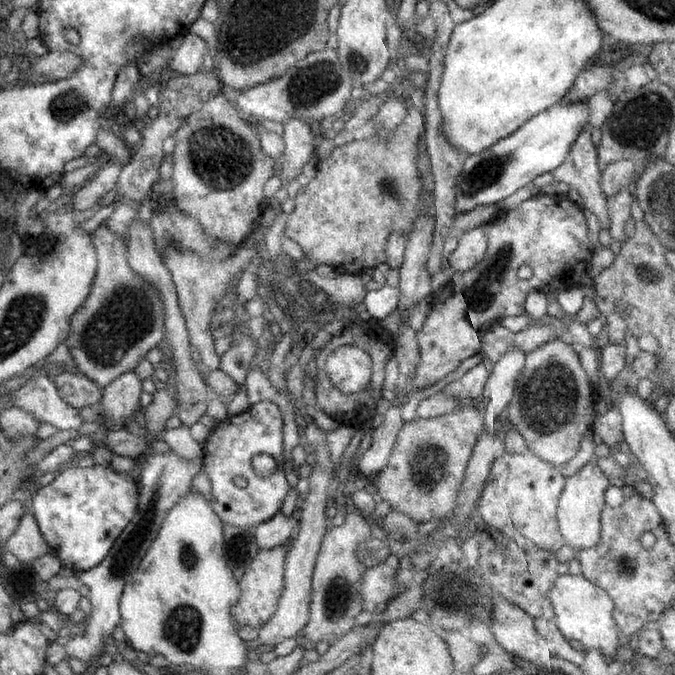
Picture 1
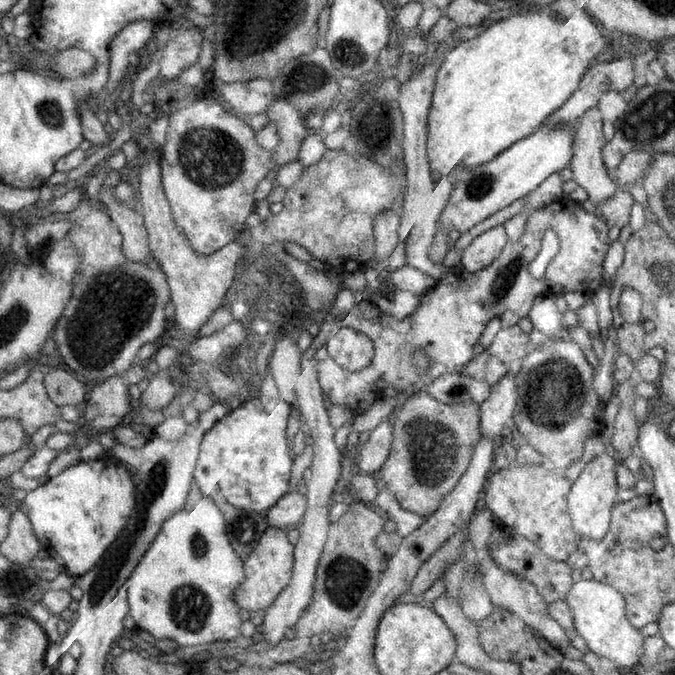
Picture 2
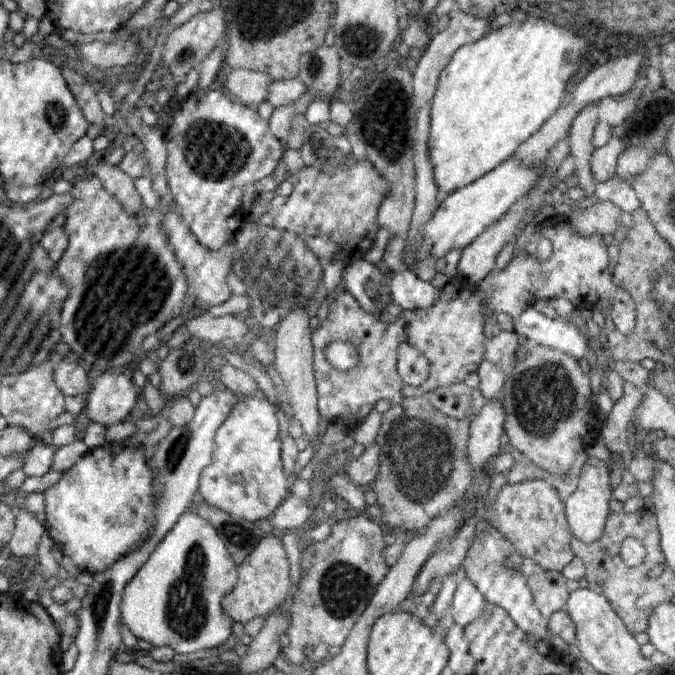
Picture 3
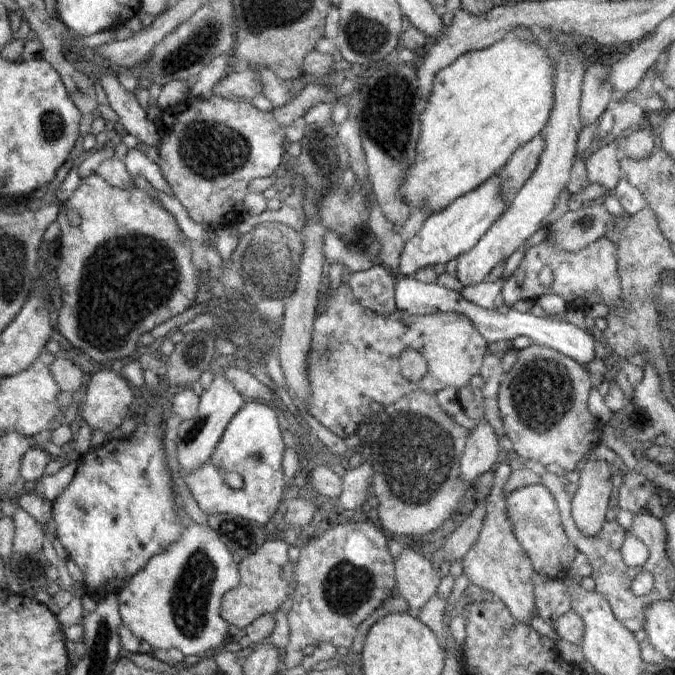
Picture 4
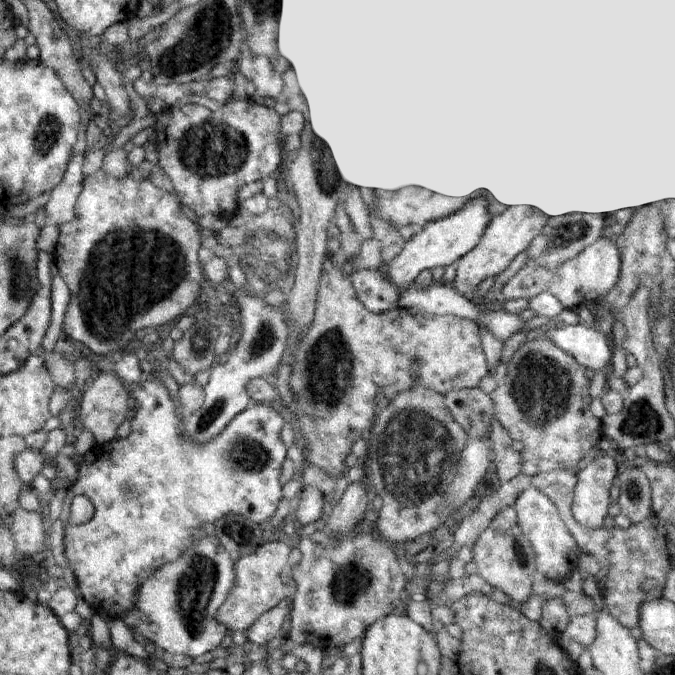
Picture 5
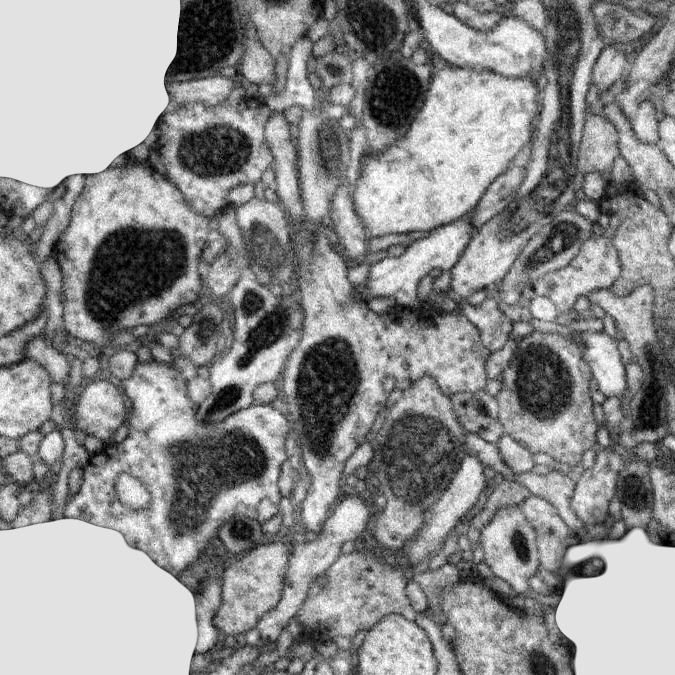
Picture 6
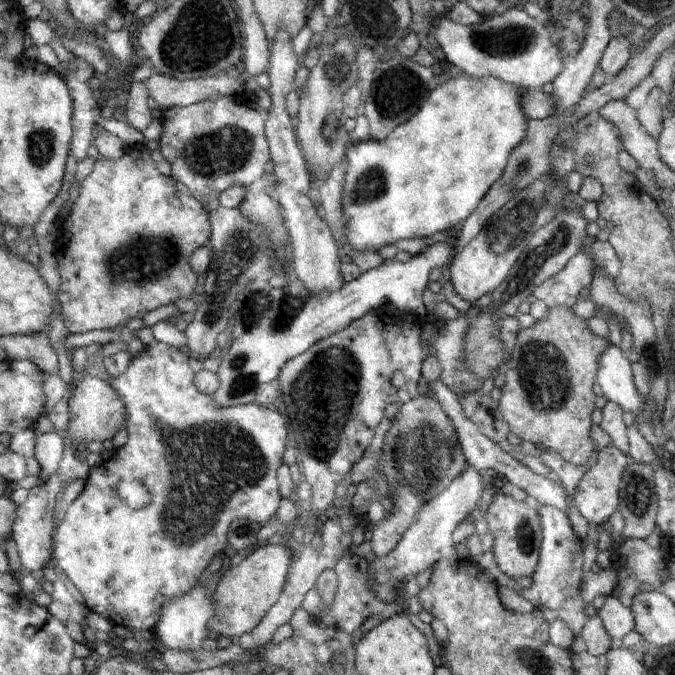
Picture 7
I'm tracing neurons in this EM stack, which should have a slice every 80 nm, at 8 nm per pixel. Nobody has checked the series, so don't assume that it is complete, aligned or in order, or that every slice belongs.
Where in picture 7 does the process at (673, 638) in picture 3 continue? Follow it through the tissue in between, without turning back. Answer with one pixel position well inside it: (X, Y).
(657, 620)

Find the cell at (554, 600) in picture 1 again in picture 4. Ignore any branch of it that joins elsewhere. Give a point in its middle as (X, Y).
(614, 651)

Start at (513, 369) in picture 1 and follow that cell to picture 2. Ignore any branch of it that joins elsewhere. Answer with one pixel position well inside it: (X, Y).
(500, 406)

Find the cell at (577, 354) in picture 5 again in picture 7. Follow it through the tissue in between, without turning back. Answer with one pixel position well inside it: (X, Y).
(614, 369)

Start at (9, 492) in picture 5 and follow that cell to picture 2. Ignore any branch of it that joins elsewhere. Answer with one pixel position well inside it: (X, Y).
(6, 438)

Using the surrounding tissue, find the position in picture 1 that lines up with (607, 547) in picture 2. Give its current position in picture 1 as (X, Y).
(597, 546)

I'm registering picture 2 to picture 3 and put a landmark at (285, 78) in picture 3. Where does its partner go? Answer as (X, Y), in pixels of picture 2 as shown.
(278, 86)

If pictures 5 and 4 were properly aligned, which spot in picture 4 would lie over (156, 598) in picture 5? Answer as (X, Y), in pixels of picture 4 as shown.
(156, 598)

